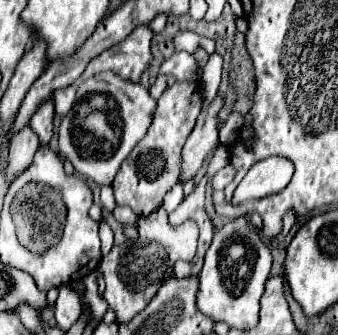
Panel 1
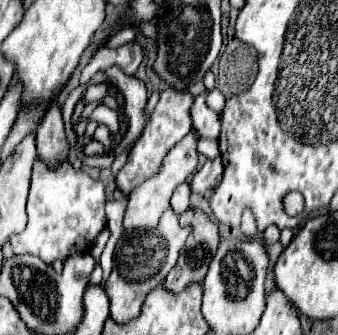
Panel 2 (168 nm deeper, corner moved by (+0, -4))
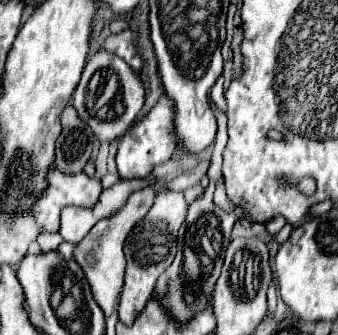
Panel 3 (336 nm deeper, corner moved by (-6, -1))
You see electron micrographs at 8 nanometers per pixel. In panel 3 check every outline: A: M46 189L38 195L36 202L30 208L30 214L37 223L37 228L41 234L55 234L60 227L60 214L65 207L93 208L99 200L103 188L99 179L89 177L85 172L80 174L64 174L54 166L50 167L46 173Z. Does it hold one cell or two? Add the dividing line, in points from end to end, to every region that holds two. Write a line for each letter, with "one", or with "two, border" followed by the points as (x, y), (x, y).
A: one

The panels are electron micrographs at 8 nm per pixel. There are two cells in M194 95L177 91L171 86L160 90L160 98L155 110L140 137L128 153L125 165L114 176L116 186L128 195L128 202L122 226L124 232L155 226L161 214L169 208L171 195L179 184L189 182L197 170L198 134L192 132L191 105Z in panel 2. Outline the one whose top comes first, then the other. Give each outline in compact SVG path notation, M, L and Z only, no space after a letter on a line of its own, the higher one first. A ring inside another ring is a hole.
M165 86L160 90L160 98L155 110L148 118L148 123L140 137L135 140L135 144L128 153L128 159L125 165L121 167L117 176L114 176L116 186L120 191L128 195L133 189L141 185L148 177L157 173L161 167L163 159L169 153L178 141L185 138L189 132L192 132L191 105L194 95L189 92L177 91L171 86Z
M189 132L185 138L178 141L171 148L169 153L163 159L162 165L158 168L157 173L148 177L141 185L128 193L128 202L122 226L124 232L137 229L145 229L155 226L161 218L161 214L169 208L171 195L179 184L189 182L190 177L197 170L198 152L197 141L198 134Z

